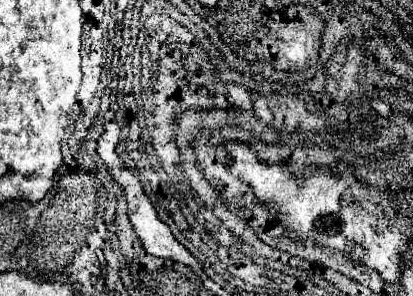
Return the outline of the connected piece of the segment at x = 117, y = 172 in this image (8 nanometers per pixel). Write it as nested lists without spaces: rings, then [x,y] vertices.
[[[101,144],[101,158],[105,160],[105,164],[107,164],[107,168],[111,173],[112,177],[119,183],[123,188],[125,188],[125,196],[127,196],[127,206],[129,206],[129,210],[127,210],[127,214],[129,214],[129,220],[131,220],[131,224],[133,224],[133,228],[137,230],[137,236],[141,238],[141,242],[143,242],[143,248],[145,248],[145,252],[147,254],[151,254],[151,256],[159,256],[159,258],[171,258],[171,260],[175,260],[175,262],[181,262],[181,264],[185,264],[185,266],[189,266],[189,268],[193,268],[201,278],[205,278],[207,274],[203,272],[203,264],[179,242],[179,240],[175,240],[175,236],[171,234],[171,230],[169,230],[169,226],[165,224],[165,222],[161,222],[159,220],[159,216],[157,216],[157,212],[155,212],[155,208],[153,208],[153,204],[149,202],[149,198],[145,196],[145,192],[143,192],[143,184],[125,168],[125,164],[123,164],[123,160],[119,158],[119,154],[117,154],[117,148],[111,148],[111,146],[103,146]]]

